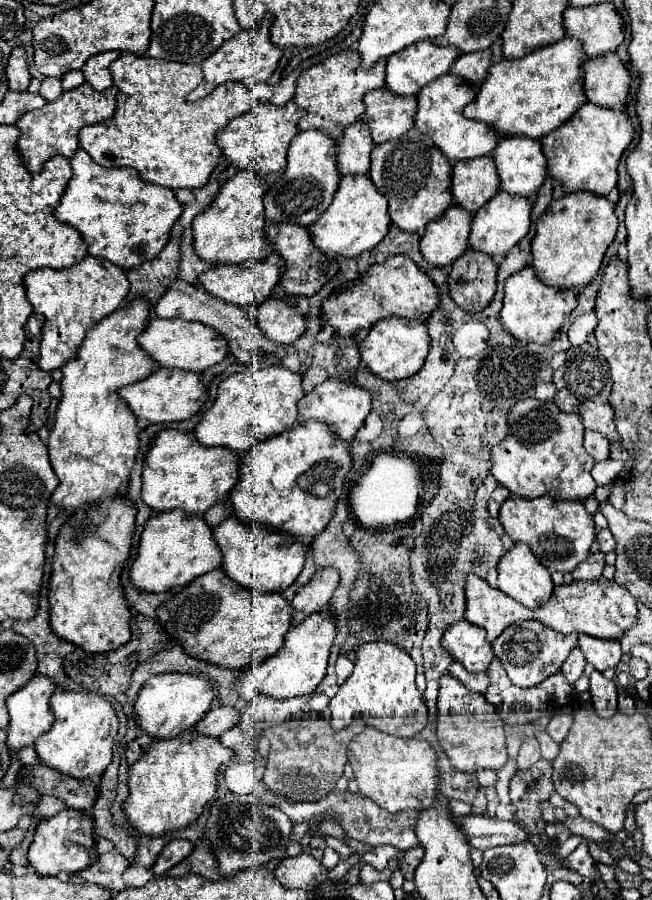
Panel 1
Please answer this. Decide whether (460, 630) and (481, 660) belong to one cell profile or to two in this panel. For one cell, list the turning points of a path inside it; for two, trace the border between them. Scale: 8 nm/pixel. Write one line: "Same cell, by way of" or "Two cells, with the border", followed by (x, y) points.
Same cell, by way of (456, 644), (479, 658)

